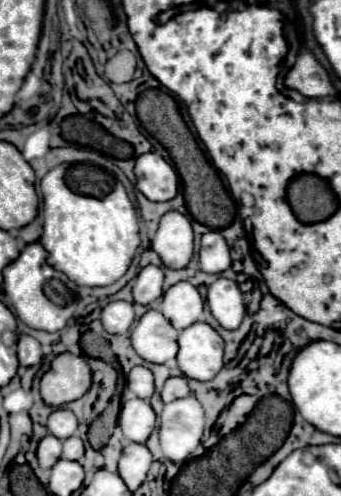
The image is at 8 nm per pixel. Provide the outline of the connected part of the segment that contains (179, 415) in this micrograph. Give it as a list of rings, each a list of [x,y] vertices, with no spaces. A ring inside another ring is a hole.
[[[194,396],[166,404],[160,416],[160,444],[164,456],[172,462],[186,460],[200,444],[202,430],[204,408]]]

